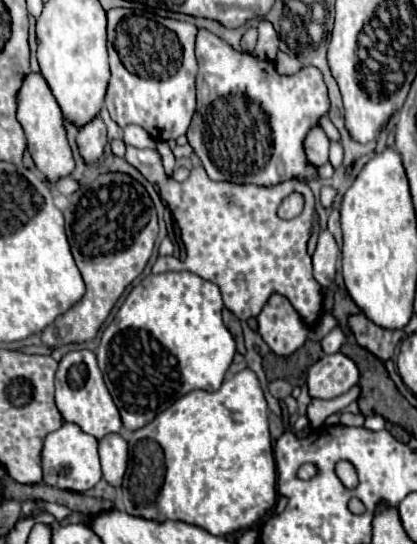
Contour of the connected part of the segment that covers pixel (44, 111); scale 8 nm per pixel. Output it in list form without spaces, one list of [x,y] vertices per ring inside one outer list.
[[[28,73],[22,79],[22,87],[16,93],[16,117],[18,123],[22,125],[26,139],[28,139],[28,151],[38,167],[38,171],[50,179],[54,185],[60,177],[66,177],[74,169],[74,159],[72,159],[72,149],[66,141],[66,129],[64,129],[64,117],[62,111],[46,85],[44,77],[40,73]]]

